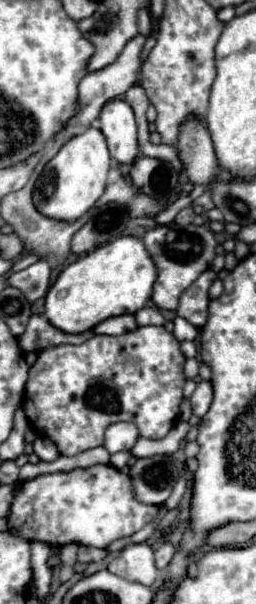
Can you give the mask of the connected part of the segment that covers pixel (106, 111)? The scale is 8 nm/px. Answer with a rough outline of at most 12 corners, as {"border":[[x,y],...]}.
{"border":[[127,101],[105,103],[99,129],[113,159],[139,157],[137,123]]}

